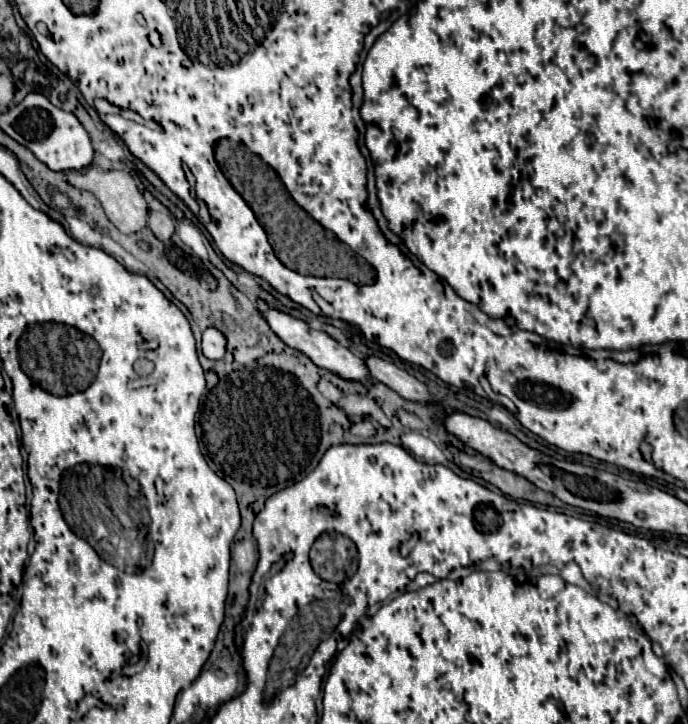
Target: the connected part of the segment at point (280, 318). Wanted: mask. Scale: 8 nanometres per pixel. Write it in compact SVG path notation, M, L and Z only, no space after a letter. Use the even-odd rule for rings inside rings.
M257 300L257 308L259 308L261 314L265 316L265 320L269 322L271 330L273 330L287 346L291 346L291 348L303 352L305 356L309 356L319 368L325 368L325 370L329 370L329 372L341 376L343 380L355 380L355 382L359 382L359 384L363 384L363 386L367 386L367 388L375 384L375 380L369 376L369 372L365 372L365 360L361 360L361 356L353 354L349 348L345 348L345 346L341 346L339 342L335 342L335 340L333 340L331 336L327 336L325 332L315 332L315 330L311 330L303 320L297 320L297 318L293 318L293 316L289 316L289 314L277 312L277 310L269 308L269 306L267 306L265 302L261 302L261 300Z

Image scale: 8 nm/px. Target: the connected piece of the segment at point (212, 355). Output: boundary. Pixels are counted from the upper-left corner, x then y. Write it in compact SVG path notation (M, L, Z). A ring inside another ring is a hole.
M207 328L203 332L201 348L203 348L205 358L221 360L225 356L225 336L219 330L215 330L215 328Z

